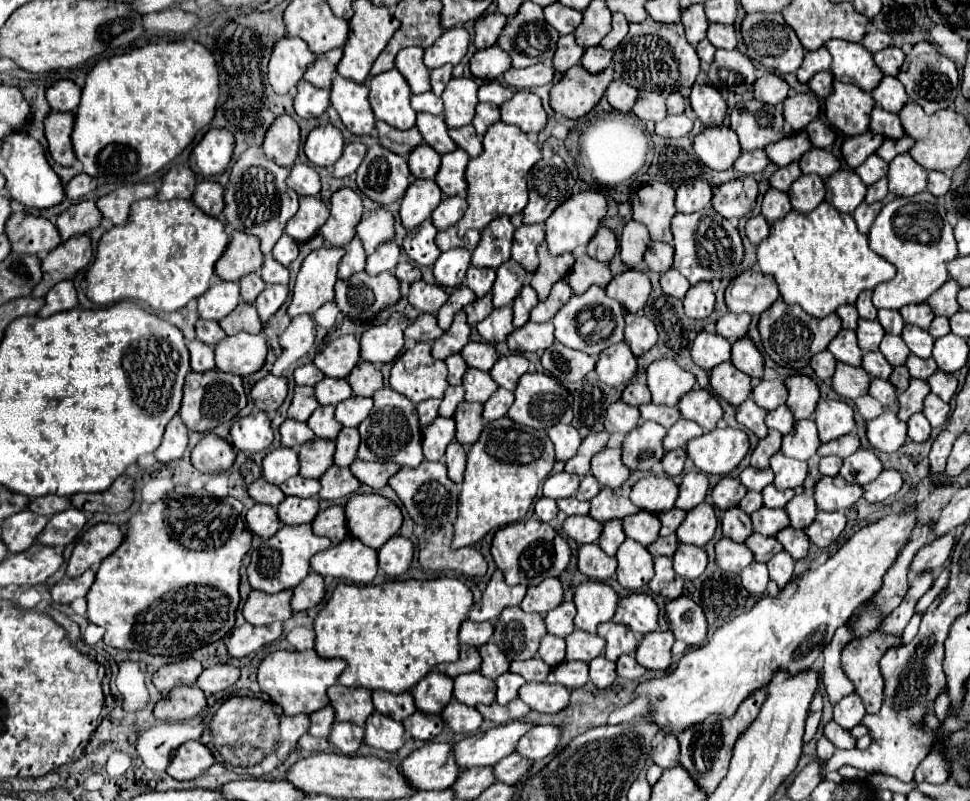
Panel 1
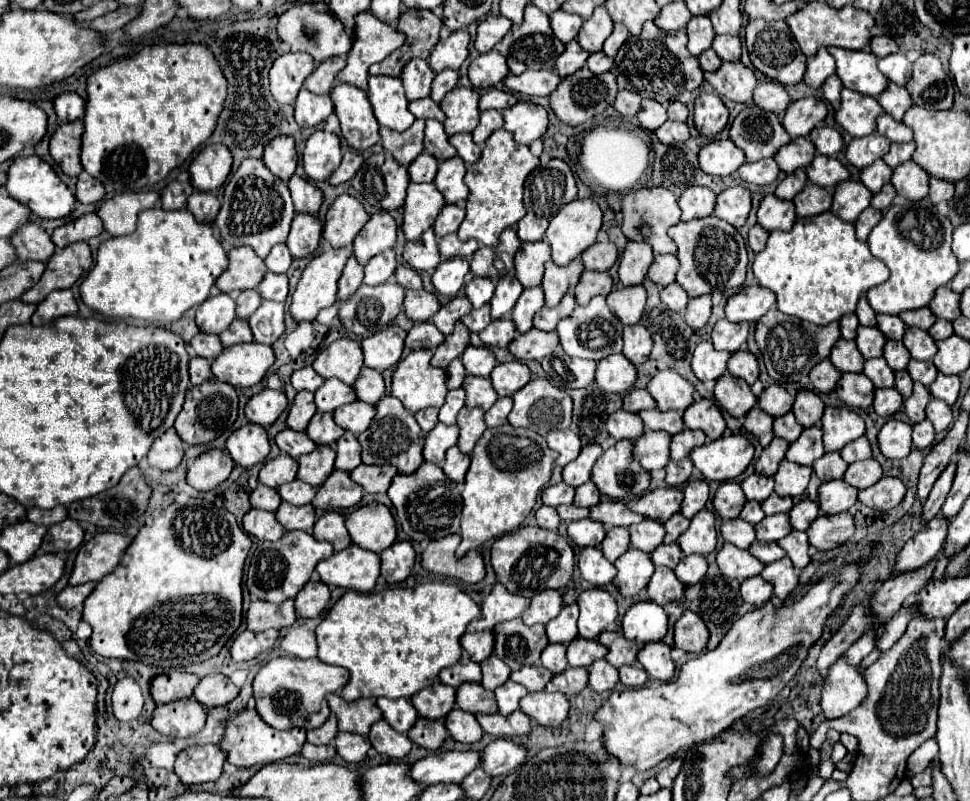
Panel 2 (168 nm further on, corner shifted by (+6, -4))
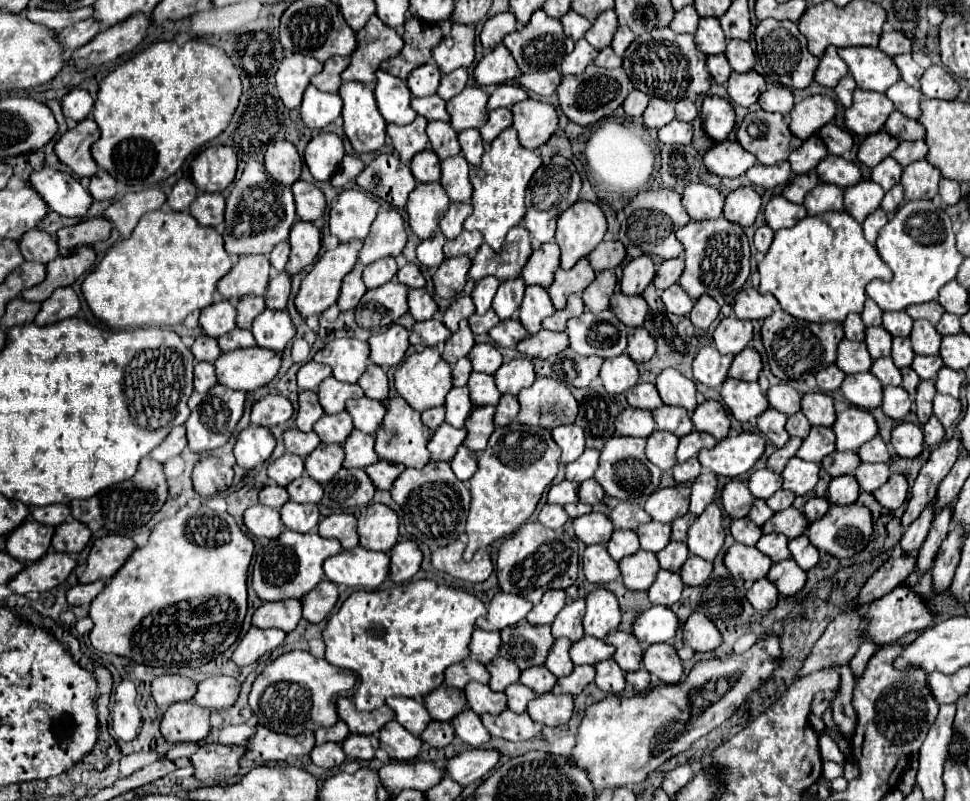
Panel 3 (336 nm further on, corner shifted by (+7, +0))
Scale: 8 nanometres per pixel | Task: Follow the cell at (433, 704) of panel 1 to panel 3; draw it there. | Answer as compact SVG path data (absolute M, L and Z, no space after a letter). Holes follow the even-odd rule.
M444 685L434 695L426 695L424 705L434 721L452 721L466 707L466 697L462 689Z

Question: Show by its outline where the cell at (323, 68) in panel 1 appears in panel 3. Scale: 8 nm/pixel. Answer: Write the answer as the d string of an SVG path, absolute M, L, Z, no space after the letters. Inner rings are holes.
M332 57L332 59L328 59L326 63L324 63L324 71L322 73L318 73L318 75L314 75L314 79L312 79L312 85L316 87L316 89L320 89L320 91L326 91L326 93L338 93L338 89L340 89L340 73L348 67L348 63L350 63L350 59L346 59L346 57Z

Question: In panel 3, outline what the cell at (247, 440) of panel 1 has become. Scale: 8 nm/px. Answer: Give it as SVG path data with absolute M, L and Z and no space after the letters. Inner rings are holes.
M250 425L248 429L240 431L234 445L234 457L238 467L254 469L256 465L266 463L272 457L274 447L276 447L276 439L270 433L270 429Z

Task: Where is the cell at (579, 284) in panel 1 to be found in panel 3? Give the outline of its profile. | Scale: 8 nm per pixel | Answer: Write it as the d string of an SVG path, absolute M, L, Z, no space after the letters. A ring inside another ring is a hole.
M602 271L596 275L594 283L582 293L582 299L586 307L594 313L600 313L604 309L610 309L610 297L616 287L616 275L612 271Z

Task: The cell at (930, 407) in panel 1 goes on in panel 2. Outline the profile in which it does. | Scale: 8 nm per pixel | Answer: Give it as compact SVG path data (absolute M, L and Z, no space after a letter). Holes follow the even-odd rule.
M931 399L929 405L927 405L927 409L925 409L925 413L927 413L927 419L933 423L933 427L935 427L937 433L949 429L949 425L953 421L951 407L947 403L939 401L939 399Z

